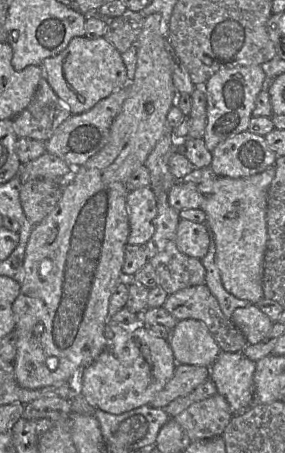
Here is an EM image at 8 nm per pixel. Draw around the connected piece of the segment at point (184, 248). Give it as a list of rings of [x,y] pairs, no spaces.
[[[180,219],[176,235],[179,251],[201,260],[208,252],[209,243],[210,236],[205,223]]]

